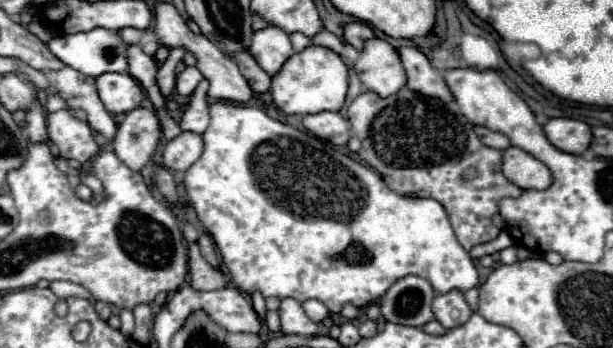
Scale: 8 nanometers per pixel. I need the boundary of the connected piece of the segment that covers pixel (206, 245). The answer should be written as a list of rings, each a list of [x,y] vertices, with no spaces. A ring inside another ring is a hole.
[[[201,234],[199,240],[197,240],[197,244],[201,246],[201,254],[203,254],[203,258],[205,258],[209,264],[219,266],[219,260],[217,260],[217,252],[215,252],[215,244],[213,244],[213,240],[211,240],[207,234]]]

